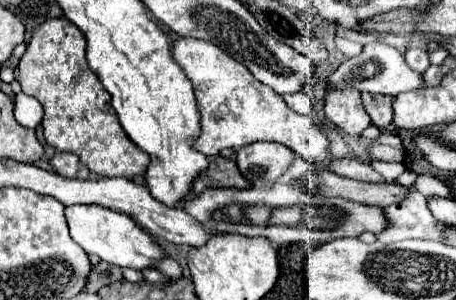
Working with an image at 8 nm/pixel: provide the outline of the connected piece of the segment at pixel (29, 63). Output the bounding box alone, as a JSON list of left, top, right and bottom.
[16,19,150,179]

